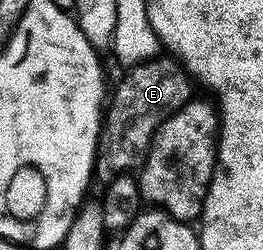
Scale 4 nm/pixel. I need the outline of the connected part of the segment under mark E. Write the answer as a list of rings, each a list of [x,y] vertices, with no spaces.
[[[157,57],[123,72],[116,92],[111,92],[102,121],[100,146],[97,148],[96,175],[101,184],[107,185],[116,175],[123,175],[139,168],[148,156],[154,133],[178,109],[193,98],[193,80],[179,62],[172,57]]]

